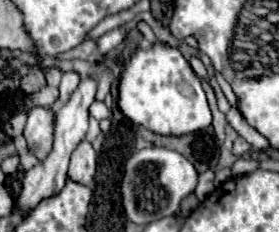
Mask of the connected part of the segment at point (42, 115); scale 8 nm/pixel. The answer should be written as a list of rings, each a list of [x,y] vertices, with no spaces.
[[[34,107],[28,113],[28,123],[24,127],[24,137],[28,145],[34,149],[34,155],[38,159],[44,159],[52,149],[52,121],[54,115],[48,107]]]

